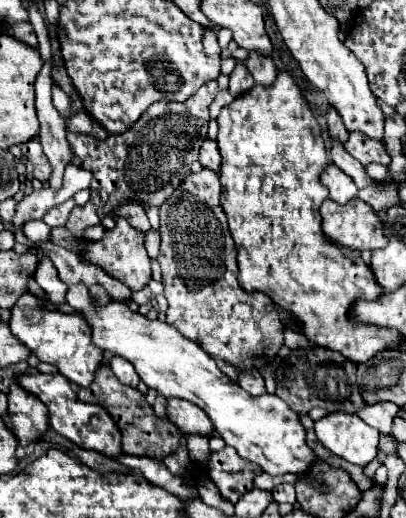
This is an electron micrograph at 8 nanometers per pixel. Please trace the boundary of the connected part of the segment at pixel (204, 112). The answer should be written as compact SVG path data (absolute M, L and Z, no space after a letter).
M217 82L203 84L191 100L185 102L159 102L147 108L143 116L127 128L127 132L119 136L107 136L105 140L97 140L93 136L67 130L67 140L71 144L71 152L77 160L81 160L81 168L93 174L91 180L91 198L83 206L75 206L65 228L83 238L85 228L101 224L105 216L113 216L117 206L137 202L145 210L155 206L159 208L175 188L191 174L191 164L197 160L197 152L207 138L207 122L209 122L209 104L217 94Z

